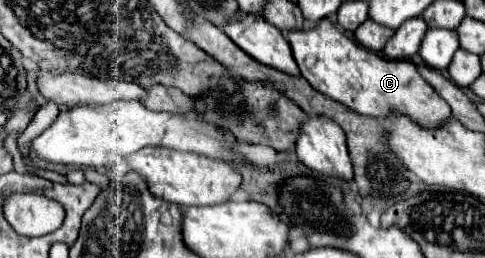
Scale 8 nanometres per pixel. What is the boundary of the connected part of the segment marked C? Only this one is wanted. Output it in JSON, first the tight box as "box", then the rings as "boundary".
{"box":[286,18,450,126],"boundary":[[[328,18],[320,20],[318,26],[310,30],[288,30],[286,40],[302,76],[314,90],[364,116],[382,118],[392,108],[398,108],[420,126],[440,126],[446,118],[450,118],[446,102],[432,90],[432,86],[428,86],[428,82],[424,82],[412,62],[388,60],[368,48],[362,48]]]}

